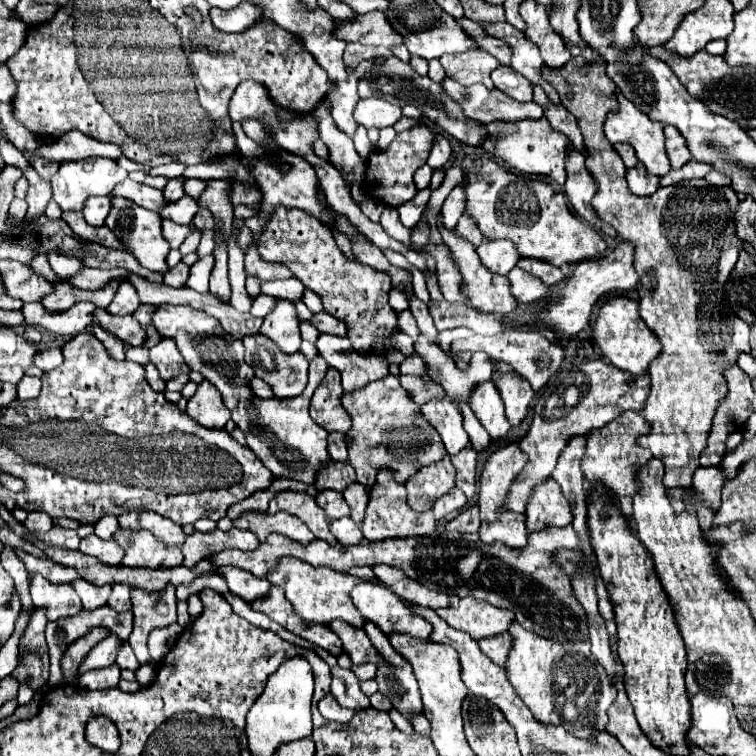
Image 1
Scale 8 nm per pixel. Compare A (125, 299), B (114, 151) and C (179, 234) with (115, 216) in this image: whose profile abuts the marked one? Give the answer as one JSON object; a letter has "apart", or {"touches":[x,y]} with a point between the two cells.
{"A":"apart","B":"apart","C":{"touches":[162,235]}}

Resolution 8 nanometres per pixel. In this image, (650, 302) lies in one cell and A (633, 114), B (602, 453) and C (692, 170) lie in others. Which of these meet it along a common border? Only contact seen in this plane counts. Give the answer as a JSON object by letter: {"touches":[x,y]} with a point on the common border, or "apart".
{"A":{"touches":[606,117]},"B":{"touches":[645,434]},"C":{"touches":[682,181]}}

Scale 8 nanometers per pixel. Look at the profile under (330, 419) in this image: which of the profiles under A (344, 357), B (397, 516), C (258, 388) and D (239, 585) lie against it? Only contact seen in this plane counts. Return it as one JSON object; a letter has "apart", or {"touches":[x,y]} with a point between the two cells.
{"A":{"touches":[339,376]},"B":"apart","C":"apart","D":"apart"}

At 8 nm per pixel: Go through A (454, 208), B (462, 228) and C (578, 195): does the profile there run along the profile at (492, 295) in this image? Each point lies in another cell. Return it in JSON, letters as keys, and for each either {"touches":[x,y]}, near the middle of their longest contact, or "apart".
{"A":{"touches":[445,229]},"B":{"touches":[464,239]},"C":"apart"}

